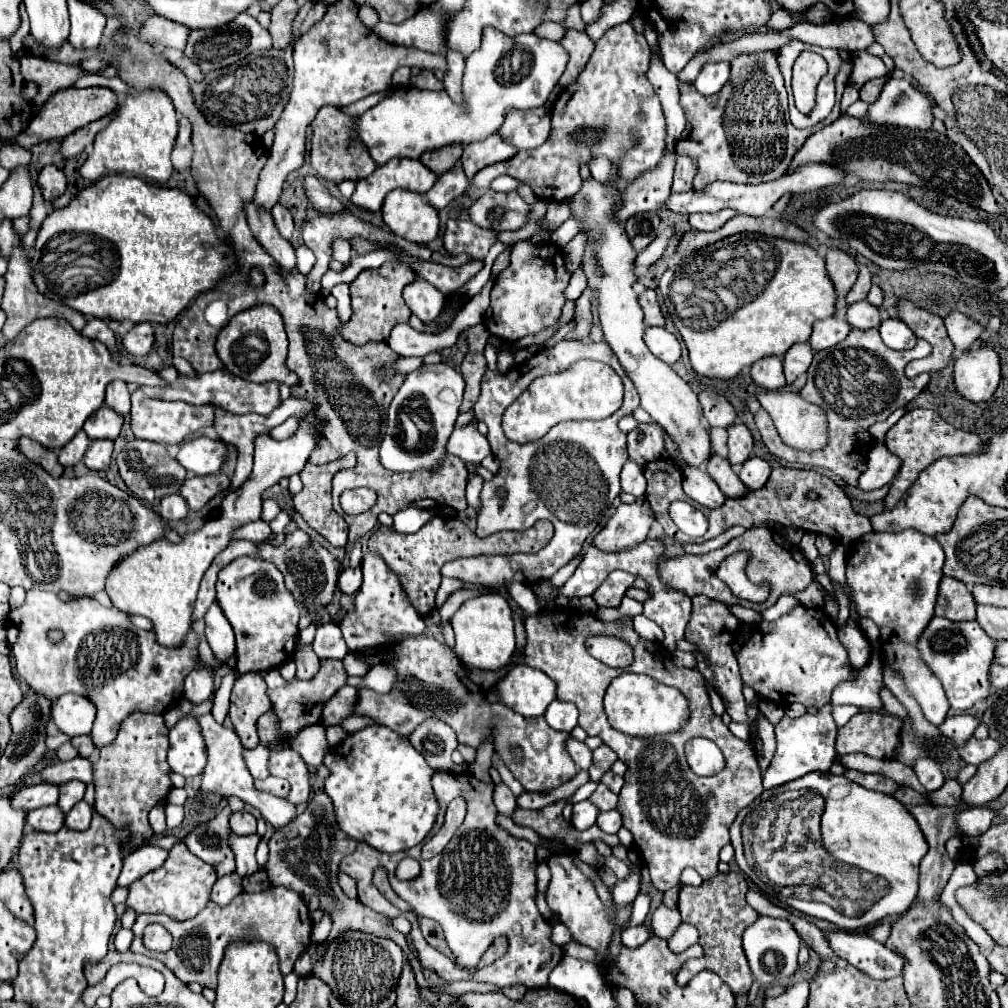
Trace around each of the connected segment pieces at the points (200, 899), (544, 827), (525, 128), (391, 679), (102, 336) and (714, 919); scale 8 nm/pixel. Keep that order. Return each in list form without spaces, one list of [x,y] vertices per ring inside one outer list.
[[[174,845],[164,867],[150,871],[130,885],[126,907],[132,907],[136,913],[166,913],[174,919],[190,919],[206,907],[216,879],[216,871],[192,855],[186,845]]]
[[[556,801],[556,803],[546,805],[544,809],[538,809],[538,811],[524,811],[524,809],[516,807],[512,813],[512,821],[516,825],[534,829],[538,835],[562,839],[564,845],[568,845],[570,849],[578,849],[582,843],[588,843],[592,839],[604,839],[612,847],[620,845],[617,834],[606,834],[600,831],[596,824],[582,833],[572,829],[562,817],[564,805],[566,805],[566,801]]]
[[[546,107],[532,111],[508,111],[498,133],[518,149],[536,149],[548,139],[550,111]]]
[[[384,663],[374,665],[370,669],[370,673],[366,677],[348,676],[347,685],[352,687],[364,687],[364,689],[372,689],[376,693],[390,693],[394,683],[396,683],[396,669],[388,667]]]
[[[98,318],[88,319],[88,323],[86,323],[86,327],[84,327],[84,335],[86,335],[86,337],[96,337],[96,339],[100,339],[100,341],[110,349],[112,357],[114,357],[116,361],[120,361],[120,357],[114,353],[114,347],[118,347],[118,345],[116,345],[116,335],[114,335],[114,331],[108,327],[105,320]]]
[[[718,873],[712,879],[704,879],[704,883],[700,887],[684,887],[680,891],[678,911],[682,913],[682,921],[686,921],[686,923],[690,923],[690,925],[694,925],[698,929],[698,933],[700,933],[698,943],[704,949],[704,957],[690,959],[683,965],[676,976],[679,985],[685,985],[694,975],[708,969],[714,971],[716,975],[720,975],[720,979],[724,979],[724,983],[732,989],[734,995],[746,995],[750,991],[754,975],[750,971],[748,959],[746,959],[744,949],[742,949],[742,933],[744,933],[744,929],[748,925],[752,925],[758,919],[758,913],[746,903],[746,893],[748,893],[748,883],[746,883],[744,875],[740,875],[740,873]]]

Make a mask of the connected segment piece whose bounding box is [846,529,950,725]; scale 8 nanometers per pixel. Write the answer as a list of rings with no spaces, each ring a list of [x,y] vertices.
[[[906,529],[900,533],[870,531],[850,547],[846,561],[848,585],[854,591],[852,597],[860,615],[870,617],[880,627],[884,663],[888,663],[890,669],[900,675],[906,691],[918,701],[924,717],[932,725],[940,725],[946,719],[950,703],[946,699],[942,683],[920,659],[916,643],[924,633],[924,627],[934,617],[942,565],[942,547],[934,537],[928,537],[916,529]]]

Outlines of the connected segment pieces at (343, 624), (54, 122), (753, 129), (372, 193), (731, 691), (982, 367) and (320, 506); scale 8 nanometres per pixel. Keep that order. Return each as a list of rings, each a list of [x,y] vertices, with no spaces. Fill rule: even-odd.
[[[366,551],[362,559],[362,571],[364,571],[364,583],[354,599],[354,611],[348,611],[340,621],[338,627],[344,635],[344,641],[352,653],[364,651],[364,649],[382,649],[392,643],[396,643],[400,637],[408,635],[420,635],[424,631],[424,621],[408,601],[408,595],[404,593],[398,575],[386,565],[386,561],[378,553]]]
[[[68,87],[68,89],[60,89],[56,93],[50,95],[50,99],[36,111],[34,119],[30,121],[28,129],[22,131],[14,143],[22,145],[26,149],[30,149],[32,145],[38,143],[48,143],[52,139],[64,139],[66,135],[70,135],[72,131],[102,119],[104,115],[114,113],[118,107],[118,99],[110,89],[102,89],[102,87],[88,87],[88,89],[78,89],[78,87]]]
[[[838,49],[838,53],[842,57],[842,73],[836,75],[836,105],[832,115],[812,129],[796,129],[790,123],[786,87],[778,69],[776,51],[736,55],[728,83],[712,97],[700,95],[692,83],[680,83],[680,105],[686,115],[686,129],[676,145],[676,153],[696,161],[698,173],[694,177],[694,189],[698,191],[712,181],[758,185],[782,177],[804,141],[840,115],[840,99],[852,73],[852,53],[848,49]]]
[[[392,159],[378,167],[372,177],[360,179],[350,201],[368,211],[380,211],[386,195],[394,189],[410,189],[426,193],[436,183],[438,175],[428,171],[420,159]]]
[[[704,595],[692,597],[692,617],[686,627],[686,639],[700,647],[700,651],[694,653],[696,661],[698,661],[698,671],[706,679],[710,679],[712,685],[720,691],[720,695],[728,701],[728,715],[732,717],[732,721],[746,723],[750,727],[750,735],[754,735],[754,721],[746,713],[746,703],[742,697],[742,679],[738,673],[738,663],[736,663],[734,651],[730,647],[732,639],[736,637],[738,625],[740,625],[740,621],[736,621],[736,617],[728,611],[728,605],[724,605],[720,601],[712,601]],[[708,659],[710,659],[710,667],[708,667]]]
[[[974,345],[954,363],[956,393],[970,403],[988,401],[1000,383],[1000,361],[988,345]]]
[[[354,452],[348,453],[343,458],[336,460],[332,463],[325,465],[312,465],[312,463],[306,463],[304,471],[300,473],[300,479],[304,483],[302,491],[294,497],[294,507],[296,511],[300,513],[300,517],[314,529],[318,531],[330,545],[338,547],[338,549],[344,549],[346,543],[348,543],[348,527],[344,523],[344,519],[334,513],[332,509],[332,477],[341,469],[351,469],[356,465],[356,454]]]

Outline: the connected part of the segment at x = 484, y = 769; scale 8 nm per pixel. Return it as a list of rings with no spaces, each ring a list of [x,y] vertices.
[[[484,741],[484,745],[480,745],[476,761],[470,765],[470,773],[476,775],[476,779],[480,779],[480,781],[492,781],[490,775],[488,775],[488,769],[492,765],[492,753],[494,753],[494,749],[492,749],[490,741]]]

